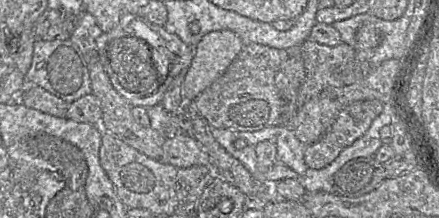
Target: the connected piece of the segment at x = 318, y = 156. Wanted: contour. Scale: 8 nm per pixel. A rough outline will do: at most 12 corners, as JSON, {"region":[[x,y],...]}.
{"region":[[378,99],[344,106],[326,134],[307,145],[306,165],[322,169],[367,132]]}

